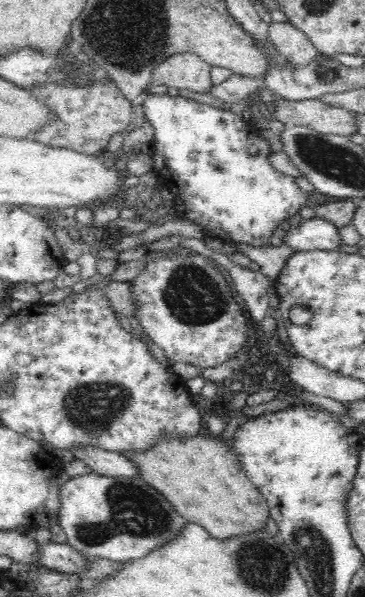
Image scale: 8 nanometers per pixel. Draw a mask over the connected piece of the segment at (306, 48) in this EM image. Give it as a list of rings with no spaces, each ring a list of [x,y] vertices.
[[[288,21],[271,22],[268,30],[271,43],[285,61],[302,66],[317,56],[318,51],[308,36]]]

